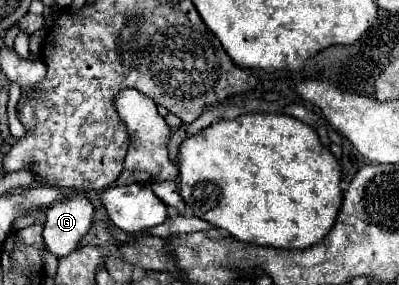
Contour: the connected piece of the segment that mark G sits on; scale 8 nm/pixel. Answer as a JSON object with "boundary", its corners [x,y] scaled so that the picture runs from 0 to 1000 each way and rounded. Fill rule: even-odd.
{"boundary":[[[178,674],[113,744],[108,842],[128,891],[158,905],[178,891],[233,786],[233,716],[213,674]]]}

